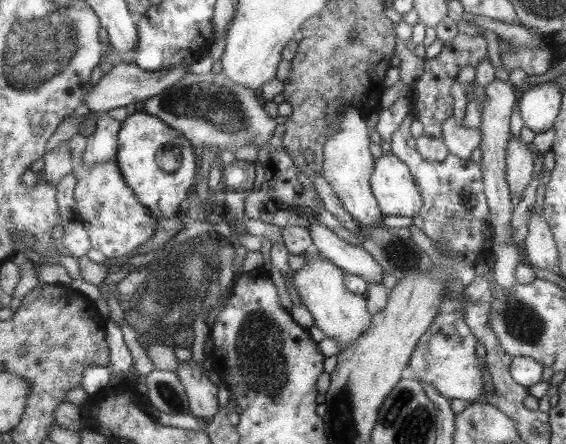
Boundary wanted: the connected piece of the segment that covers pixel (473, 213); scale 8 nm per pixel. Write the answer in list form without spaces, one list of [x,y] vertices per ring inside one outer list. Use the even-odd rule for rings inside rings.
[[[412,114],[404,115],[402,122],[396,127],[389,138],[390,153],[398,157],[412,172],[412,176],[419,184],[423,206],[411,218],[412,225],[423,230],[434,246],[440,245],[448,256],[455,260],[460,255],[461,260],[472,264],[476,255],[480,255],[483,262],[491,257],[491,252],[481,252],[482,239],[489,235],[487,232],[489,215],[485,194],[483,193],[483,180],[479,164],[474,164],[470,158],[456,158],[450,154],[443,162],[430,162],[422,159],[415,152],[415,140],[410,133]]]

